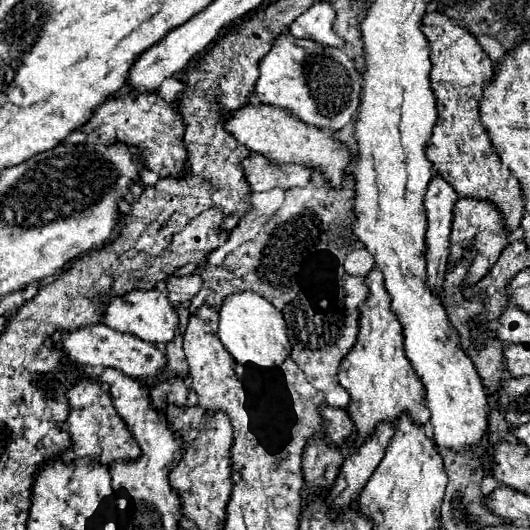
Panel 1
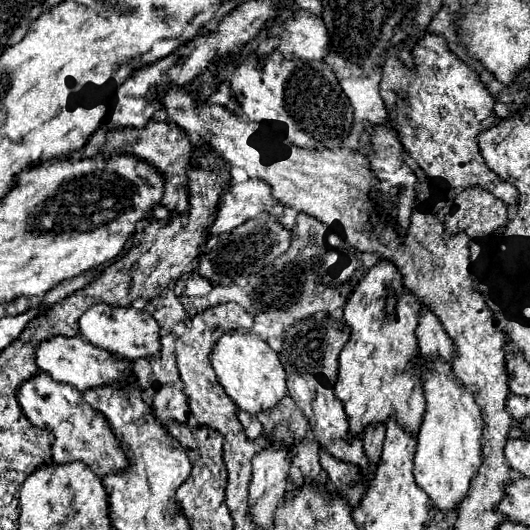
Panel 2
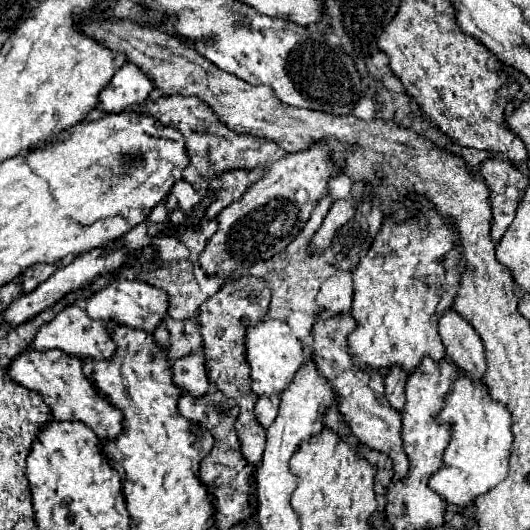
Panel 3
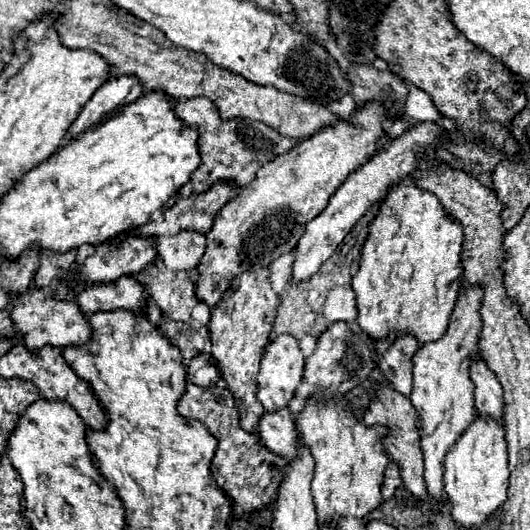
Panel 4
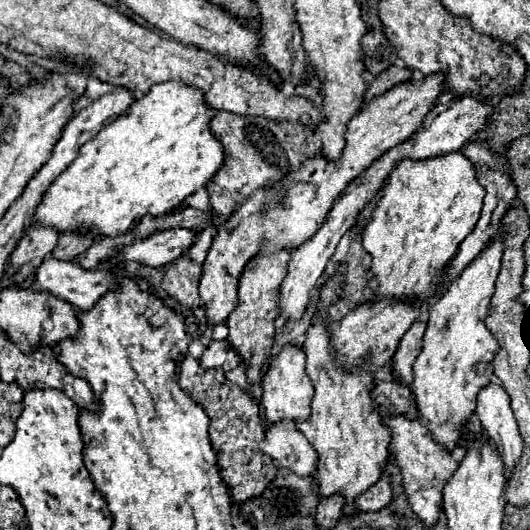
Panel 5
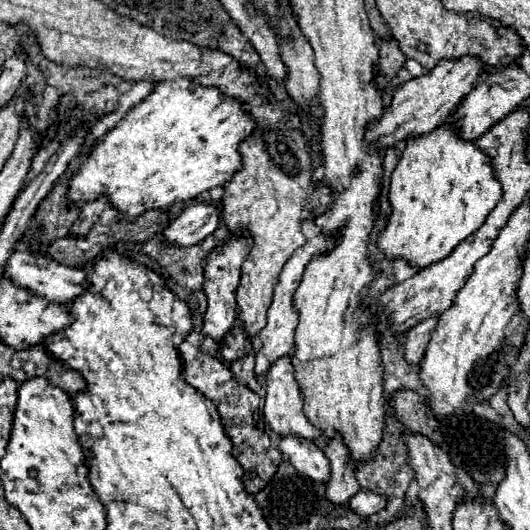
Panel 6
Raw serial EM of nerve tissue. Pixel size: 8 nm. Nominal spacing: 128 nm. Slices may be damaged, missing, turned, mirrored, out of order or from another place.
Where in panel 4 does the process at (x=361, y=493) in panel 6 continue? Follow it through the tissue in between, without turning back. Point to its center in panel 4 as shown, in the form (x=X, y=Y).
(x=397, y=412)

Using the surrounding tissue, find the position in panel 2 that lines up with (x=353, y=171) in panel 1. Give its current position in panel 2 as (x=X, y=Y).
(x=341, y=198)

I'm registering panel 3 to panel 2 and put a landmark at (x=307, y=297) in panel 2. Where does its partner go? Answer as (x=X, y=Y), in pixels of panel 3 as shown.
(x=317, y=268)

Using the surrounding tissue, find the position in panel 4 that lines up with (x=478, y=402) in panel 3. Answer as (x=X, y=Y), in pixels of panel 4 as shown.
(x=477, y=395)

